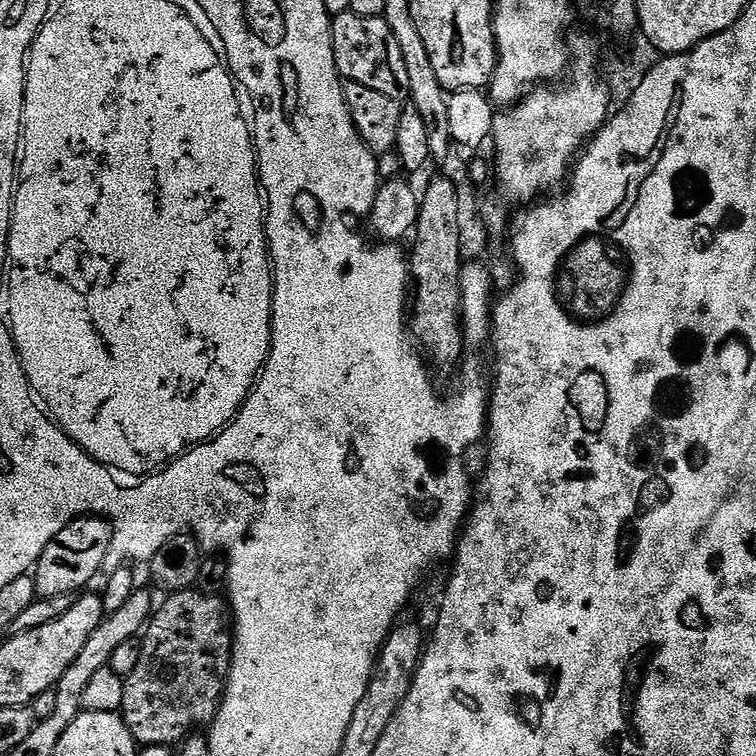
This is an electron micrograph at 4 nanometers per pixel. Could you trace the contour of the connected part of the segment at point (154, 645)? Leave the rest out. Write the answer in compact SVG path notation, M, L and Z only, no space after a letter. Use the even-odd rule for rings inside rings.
M169 595L164 605L153 611L148 627L140 640L138 666L126 677L122 706L123 715L130 734L137 745L179 746L197 731L199 724L211 725L212 719L220 708L224 698L224 688L228 685L228 672L232 669L232 641L234 639L234 621L230 605L223 595L204 596L200 608L196 604L183 604L181 597Z

